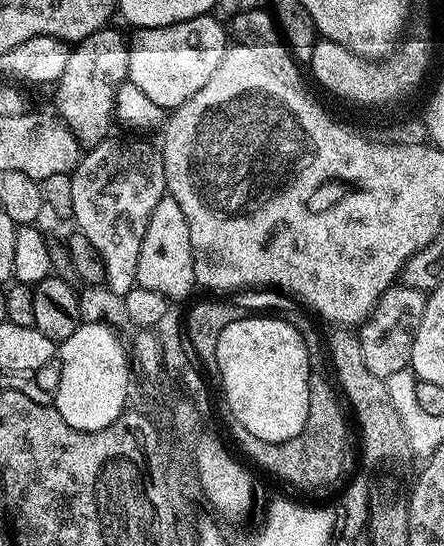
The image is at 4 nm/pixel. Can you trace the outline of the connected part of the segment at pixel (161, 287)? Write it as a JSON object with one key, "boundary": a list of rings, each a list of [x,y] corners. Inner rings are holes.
{"boundary":[[[168,195],[164,196],[155,207],[151,215],[147,231],[143,236],[142,247],[139,250],[137,285],[155,291],[166,298],[169,303],[181,301],[184,297],[189,297],[195,290],[197,280],[195,279],[195,263],[193,262],[193,252],[191,251],[191,231],[187,231],[187,219],[183,219],[183,210],[179,203]]]}

